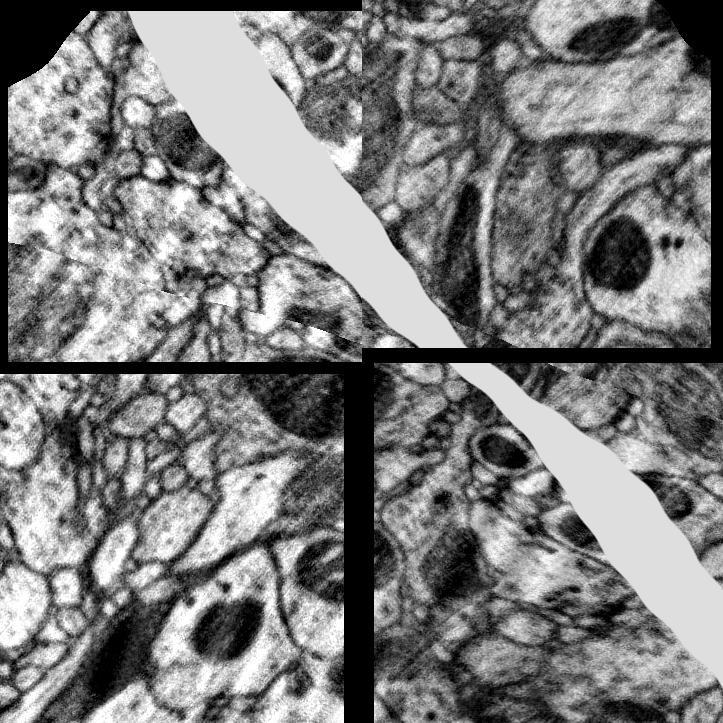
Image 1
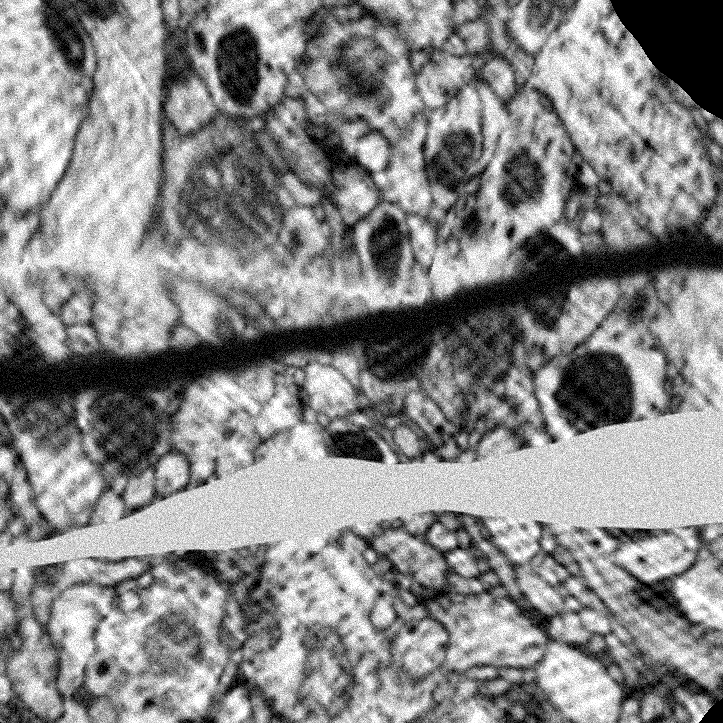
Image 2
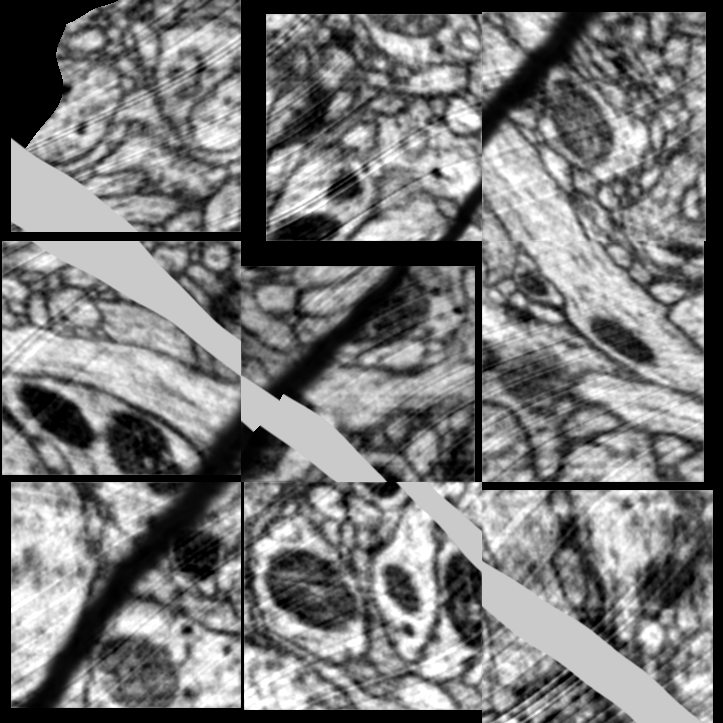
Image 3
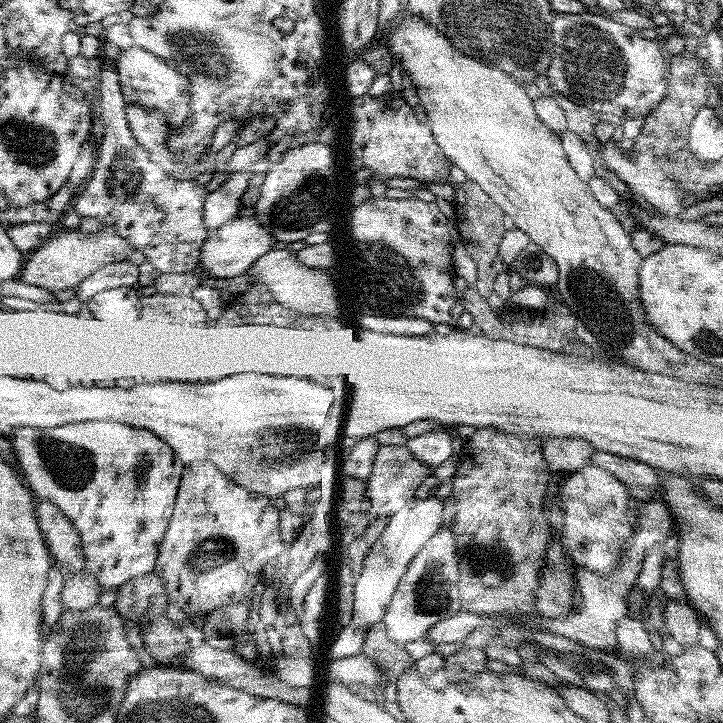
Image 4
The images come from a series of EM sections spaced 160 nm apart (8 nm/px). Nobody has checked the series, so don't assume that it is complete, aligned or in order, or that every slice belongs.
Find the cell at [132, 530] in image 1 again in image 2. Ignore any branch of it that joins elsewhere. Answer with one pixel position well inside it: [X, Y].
[546, 600]

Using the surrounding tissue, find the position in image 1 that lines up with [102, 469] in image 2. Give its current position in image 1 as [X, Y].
[159, 109]

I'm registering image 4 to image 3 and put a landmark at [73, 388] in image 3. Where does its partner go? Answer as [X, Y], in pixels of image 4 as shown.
[96, 435]

